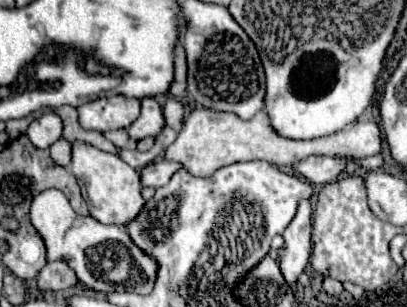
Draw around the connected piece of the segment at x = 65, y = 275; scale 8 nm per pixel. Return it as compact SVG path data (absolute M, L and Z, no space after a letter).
M48 261L40 269L40 273L36 277L36 285L42 291L48 291L48 289L52 289L52 291L64 291L64 289L74 287L76 281L78 281L78 277L68 267L66 261Z

